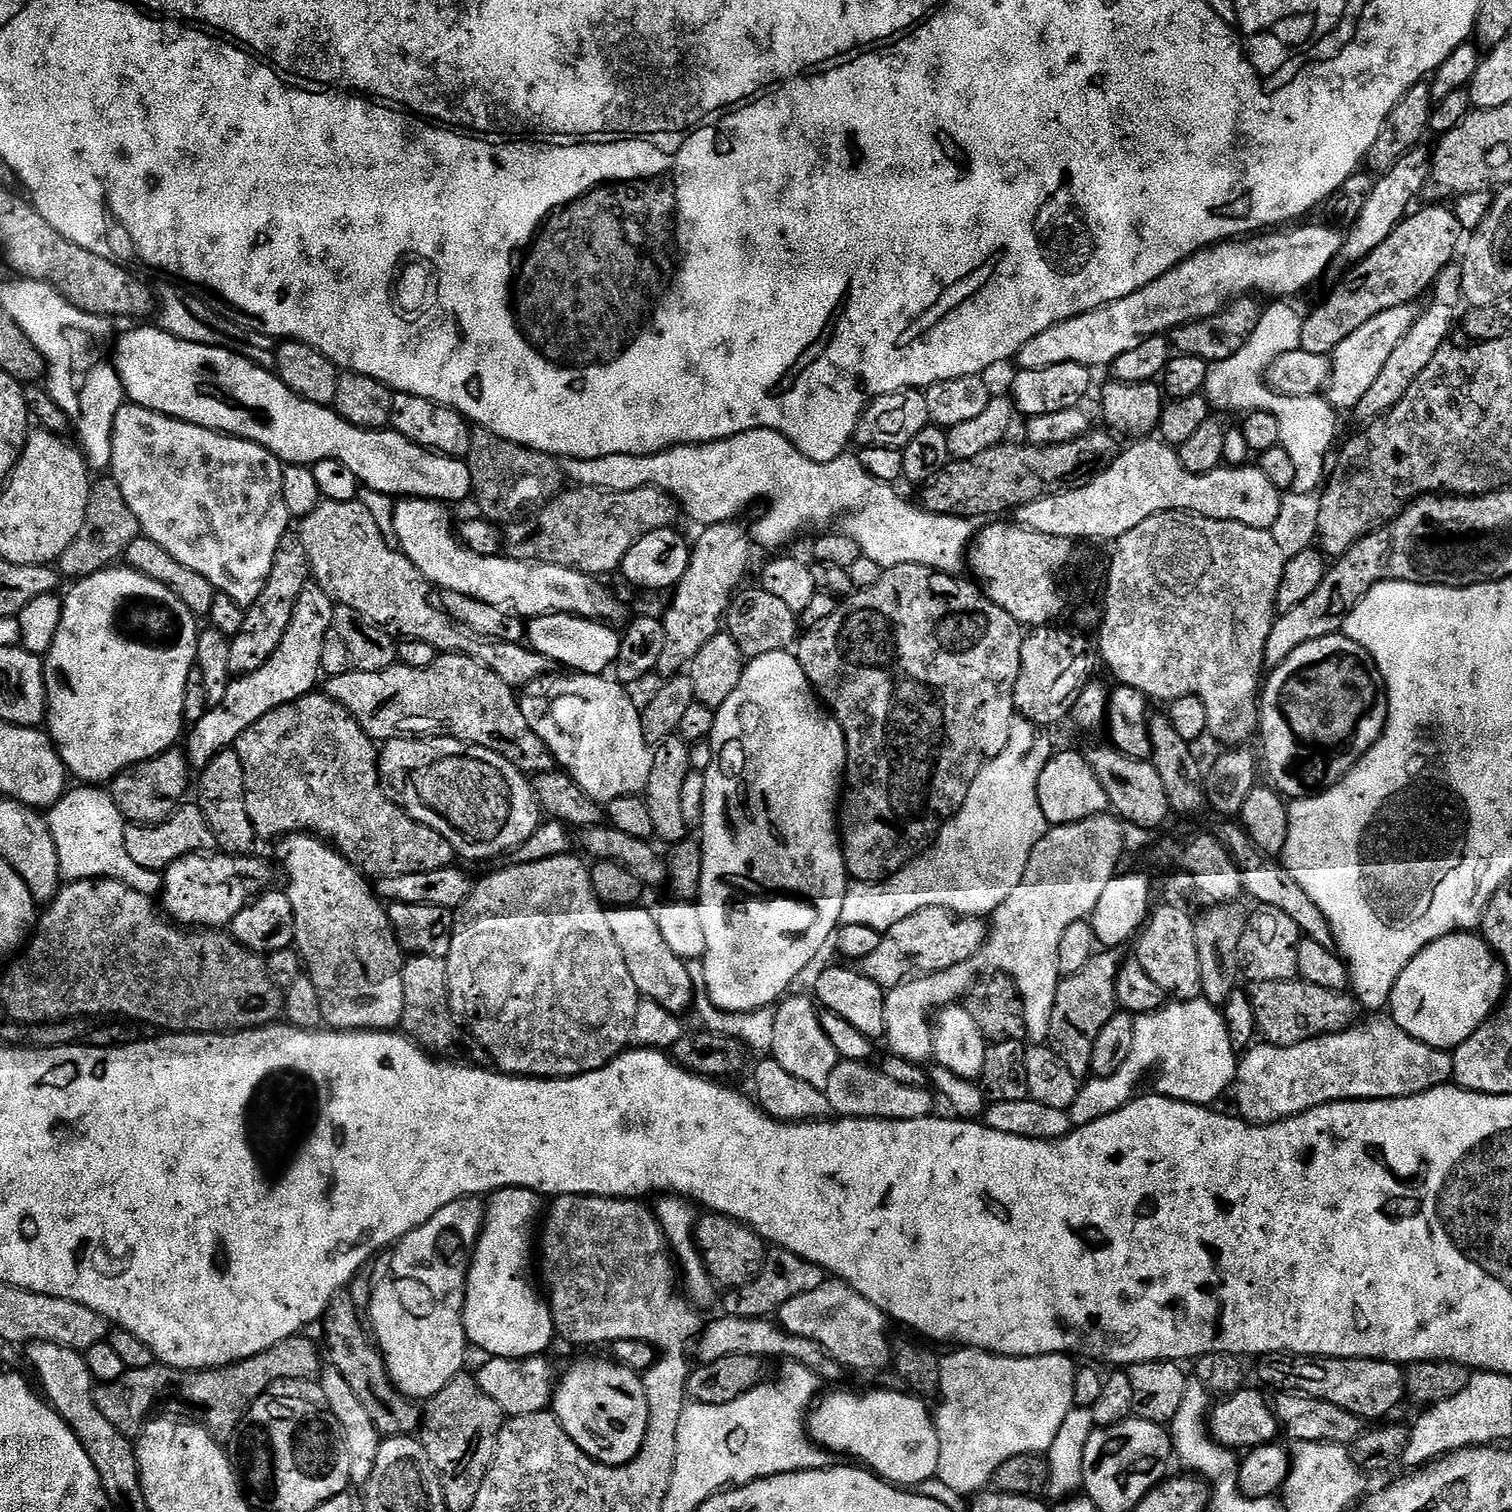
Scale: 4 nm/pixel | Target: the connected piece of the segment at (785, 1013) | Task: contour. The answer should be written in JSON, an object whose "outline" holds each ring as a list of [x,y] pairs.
{"outline":[[[791,996],[781,999],[775,1009],[775,1033],[774,1044],[770,1051],[771,1059],[778,1061],[782,1070],[794,1074],[794,1078],[802,1078],[802,1082],[810,1082],[810,1086],[815,1088],[824,1088],[826,1082],[830,1082],[830,1074],[834,1074],[834,1066],[838,1063],[834,1042],[830,1042],[830,1038],[826,1038],[826,1030],[822,1030],[817,1005],[804,996]]]}

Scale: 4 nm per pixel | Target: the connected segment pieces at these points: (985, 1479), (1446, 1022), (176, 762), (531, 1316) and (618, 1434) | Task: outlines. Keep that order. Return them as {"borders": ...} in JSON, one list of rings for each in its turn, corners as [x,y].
{"borders":[[[[961,1347],[959,1352],[960,1381],[957,1382],[956,1393],[953,1394],[952,1401],[948,1404],[948,1416],[950,1419],[956,1420],[956,1444],[954,1441],[948,1440],[948,1436],[944,1434],[938,1438],[938,1470],[935,1479],[946,1482],[946,1486],[950,1486],[950,1490],[955,1492],[979,1494],[992,1484],[994,1470],[998,1470],[998,1466],[1002,1466],[1002,1462],[1006,1462],[1006,1458],[1014,1458],[1018,1454],[1047,1453],[1054,1438],[1058,1435],[1063,1420],[1066,1419],[1066,1414],[1070,1414],[1070,1410],[1074,1407],[1074,1382],[1077,1369],[1075,1367],[1067,1368],[1064,1364],[1052,1364],[1056,1362],[1042,1362],[1039,1356],[997,1356],[994,1352],[983,1352],[981,1348],[965,1347]]],[[[1451,932],[1430,942],[1402,970],[1392,991],[1390,1018],[1406,1034],[1435,1048],[1454,1050],[1478,1030],[1506,995],[1504,964],[1483,935]]],[[[173,746],[167,752],[135,764],[133,768],[119,772],[115,780],[111,781],[112,801],[128,824],[161,824],[185,799],[190,765],[187,755],[178,749],[179,747]]],[[[499,1188],[497,1192],[491,1193],[487,1197],[486,1207],[484,1209],[484,1229],[480,1231],[480,1241],[476,1243],[476,1249],[473,1250],[470,1257],[470,1263],[468,1265],[468,1274],[466,1277],[466,1283],[464,1286],[464,1333],[468,1335],[469,1341],[473,1345],[476,1344],[482,1351],[488,1352],[489,1357],[493,1356],[505,1356],[513,1360],[514,1358],[526,1358],[527,1356],[543,1356],[549,1350],[552,1340],[554,1341],[554,1329],[552,1326],[552,1312],[548,1308],[547,1299],[532,1285],[532,1280],[528,1277],[528,1267],[533,1267],[534,1264],[534,1237],[537,1235],[538,1228],[532,1223],[539,1221],[542,1216],[542,1208],[540,1212],[540,1203],[542,1203],[542,1197],[539,1192],[530,1190],[529,1188]]],[[[584,1360],[576,1364],[568,1373],[559,1377],[556,1391],[550,1405],[566,1434],[590,1458],[599,1464],[625,1464],[638,1454],[648,1429],[648,1406],[650,1394],[644,1389],[644,1382],[639,1372],[632,1372],[626,1366],[605,1360]]]]}

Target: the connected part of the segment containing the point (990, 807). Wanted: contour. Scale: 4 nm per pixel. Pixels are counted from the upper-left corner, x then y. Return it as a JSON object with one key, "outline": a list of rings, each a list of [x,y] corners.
{"outline":[[[1023,718],[1013,719],[1006,750],[1002,750],[1002,754],[998,754],[998,758],[991,760],[978,778],[974,778],[970,794],[966,794],[966,802],[962,802],[956,815],[941,828],[930,847],[888,880],[881,880],[878,884],[849,883],[842,902],[841,921],[870,926],[870,930],[883,934],[890,930],[890,926],[902,922],[902,918],[910,918],[910,914],[918,914],[918,910],[926,910],[930,906],[945,908],[957,916],[991,917],[1022,882],[1022,874],[1034,846],[1038,846],[1050,827],[1042,814],[1042,806],[1038,806],[1038,778],[1046,762],[1054,755],[1052,740],[1044,732],[1047,731],[1039,724],[1031,724]]]}

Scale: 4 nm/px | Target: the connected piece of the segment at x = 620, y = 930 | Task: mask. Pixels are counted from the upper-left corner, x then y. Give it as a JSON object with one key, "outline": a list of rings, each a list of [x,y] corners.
{"outline":[[[633,906],[631,908],[608,908],[608,921],[610,922],[610,934],[614,934],[614,942],[618,942],[618,950],[622,950],[622,958],[626,962],[626,970],[630,970],[630,978],[634,978],[634,986],[640,992],[641,997],[653,1000],[658,1006],[677,1014],[693,1007],[693,989],[691,978],[693,973],[688,970],[689,965],[666,946],[662,938],[662,930],[658,930],[655,911],[647,912],[644,906]]]}

